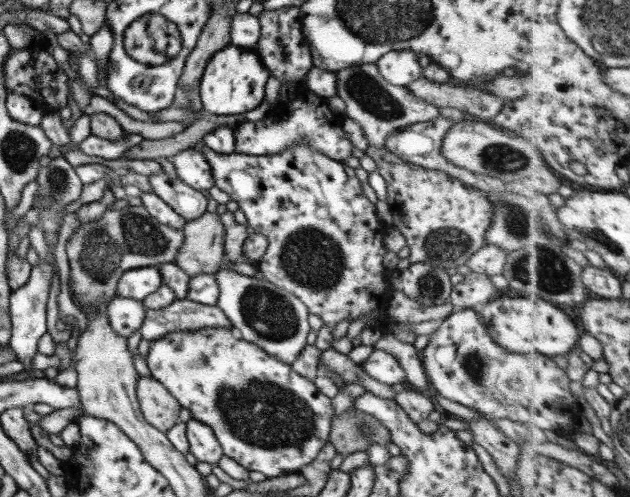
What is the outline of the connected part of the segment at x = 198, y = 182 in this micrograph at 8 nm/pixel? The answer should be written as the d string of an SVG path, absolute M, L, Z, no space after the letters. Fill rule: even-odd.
M191 148L178 152L171 157L178 178L183 183L189 184L193 189L203 191L216 185L216 178L211 171L211 165L207 163L201 151Z

